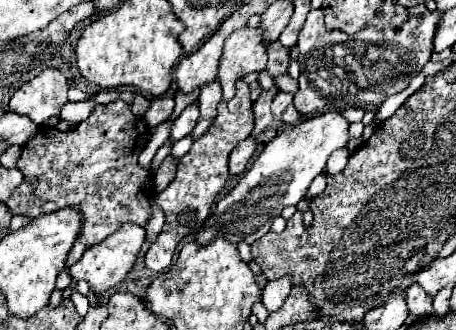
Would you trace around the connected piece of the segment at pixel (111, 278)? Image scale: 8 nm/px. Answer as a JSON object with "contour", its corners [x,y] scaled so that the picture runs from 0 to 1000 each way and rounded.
{"contour":[[[274,676],[265,694],[257,694],[257,706],[239,712],[226,736],[213,736],[213,742],[186,755],[182,779],[164,803],[156,803],[151,827],[156,827],[156,839],[164,852],[186,845],[195,858],[195,870],[200,870],[204,888],[226,894],[239,876],[248,876],[252,864],[261,864],[283,833],[283,821],[296,803],[296,785],[300,785],[300,767],[309,755],[314,730],[318,730],[318,694],[309,682]]]}

